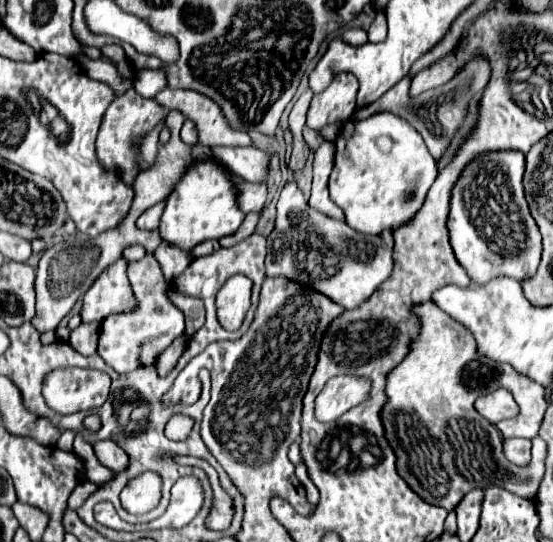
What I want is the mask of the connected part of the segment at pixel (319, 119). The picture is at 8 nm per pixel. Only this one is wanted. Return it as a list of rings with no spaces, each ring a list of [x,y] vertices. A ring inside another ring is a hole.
[[[339,73],[323,93],[313,97],[307,113],[307,125],[311,129],[323,129],[325,125],[349,119],[357,109],[357,87],[359,83],[351,73]]]

